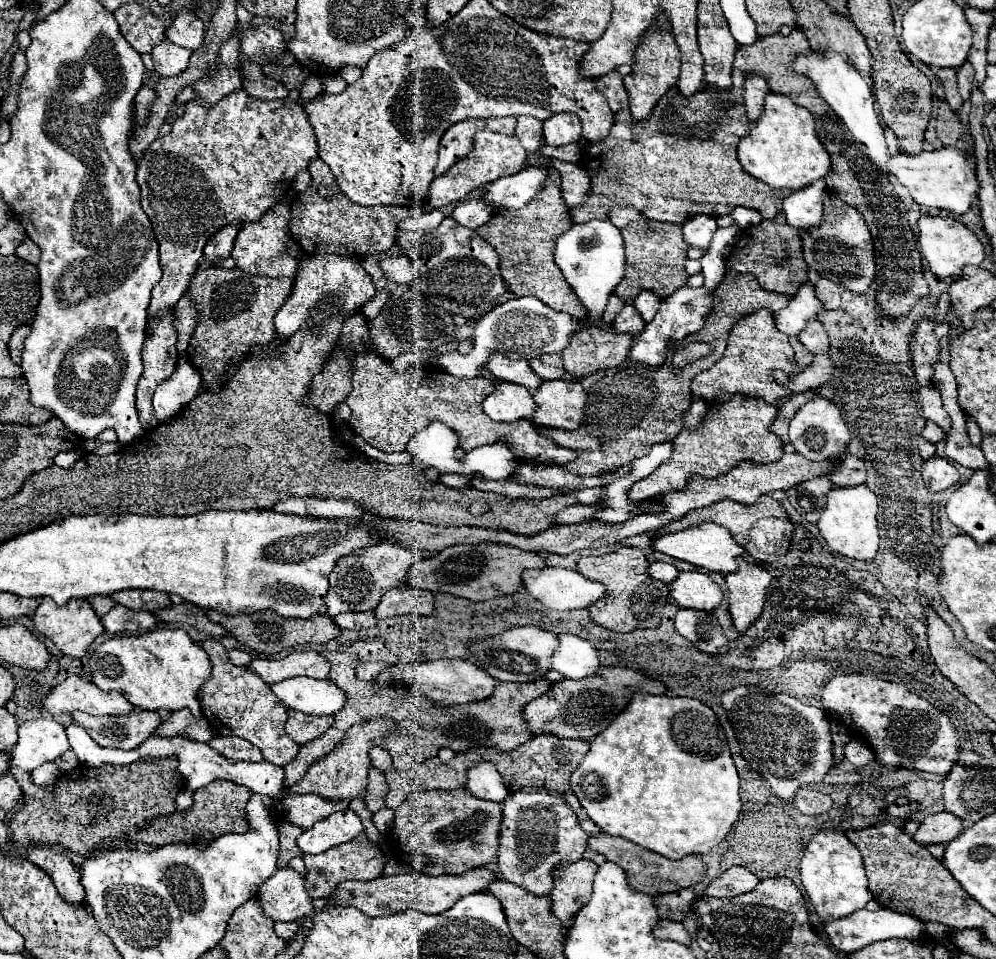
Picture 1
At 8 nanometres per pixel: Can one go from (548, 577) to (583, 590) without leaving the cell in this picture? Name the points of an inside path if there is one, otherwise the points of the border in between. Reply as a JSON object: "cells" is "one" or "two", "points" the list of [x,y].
{"cells":"one","points":[[566,579]]}

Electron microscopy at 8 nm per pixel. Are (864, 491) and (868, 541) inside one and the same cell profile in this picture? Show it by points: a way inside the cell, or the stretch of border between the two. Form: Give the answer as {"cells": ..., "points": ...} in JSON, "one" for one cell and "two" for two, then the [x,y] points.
{"cells":"one","points":[[862,516]]}

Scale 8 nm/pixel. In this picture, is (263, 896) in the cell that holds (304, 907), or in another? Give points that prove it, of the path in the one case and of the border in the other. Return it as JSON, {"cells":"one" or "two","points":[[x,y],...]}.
{"cells":"one","points":[[289,914],[271,893]]}

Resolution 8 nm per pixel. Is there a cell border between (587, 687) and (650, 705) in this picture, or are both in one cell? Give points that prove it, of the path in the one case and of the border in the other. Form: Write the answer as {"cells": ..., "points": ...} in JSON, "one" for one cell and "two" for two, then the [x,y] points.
{"cells":"two","points":[[589,741],[602,732],[610,722],[614,721],[614,718],[624,710],[630,698],[636,692],[665,695]]}

